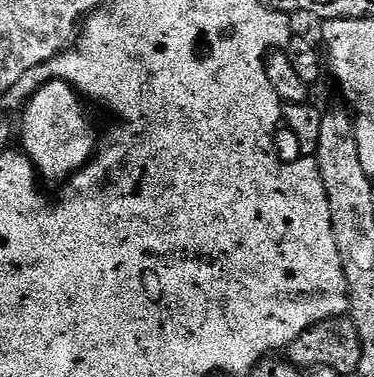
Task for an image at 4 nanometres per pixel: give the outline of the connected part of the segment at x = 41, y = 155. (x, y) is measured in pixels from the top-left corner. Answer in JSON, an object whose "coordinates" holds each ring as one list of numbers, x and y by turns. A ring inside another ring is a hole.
{"coordinates":[[55,80,39,88,21,109,22,121,18,124,18,132,22,135,20,148,43,181,65,182,90,163,96,151,96,136,94,140,94,124,85,107,83,97,75,88]]}

